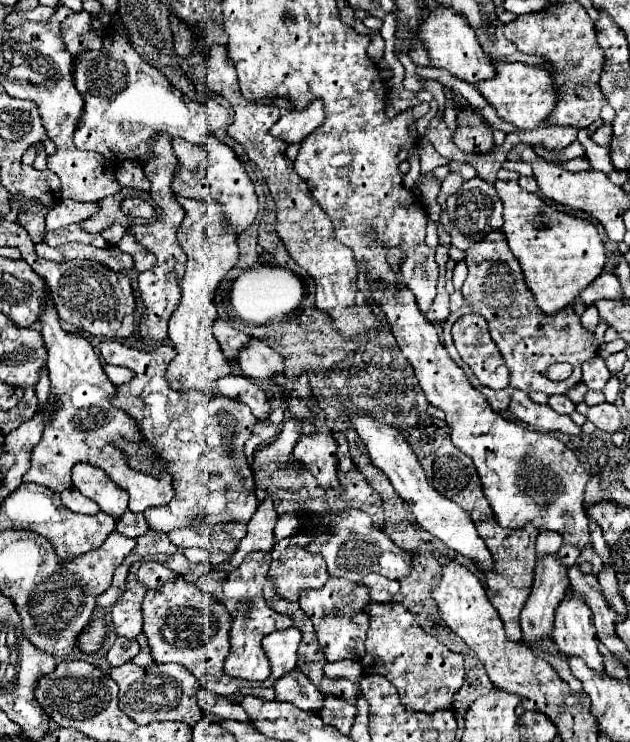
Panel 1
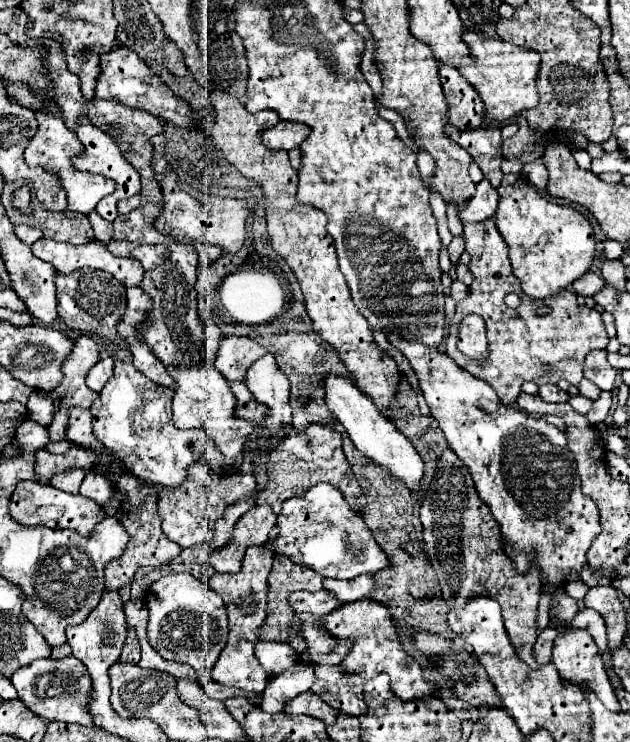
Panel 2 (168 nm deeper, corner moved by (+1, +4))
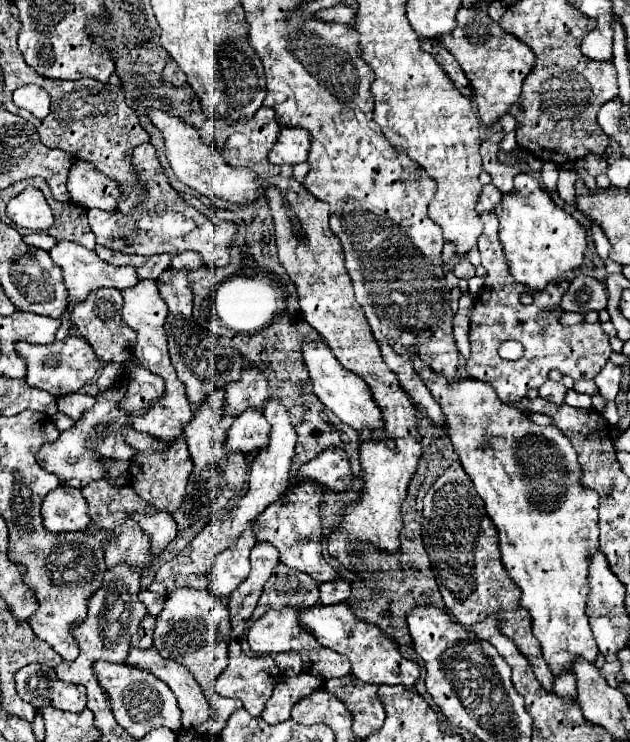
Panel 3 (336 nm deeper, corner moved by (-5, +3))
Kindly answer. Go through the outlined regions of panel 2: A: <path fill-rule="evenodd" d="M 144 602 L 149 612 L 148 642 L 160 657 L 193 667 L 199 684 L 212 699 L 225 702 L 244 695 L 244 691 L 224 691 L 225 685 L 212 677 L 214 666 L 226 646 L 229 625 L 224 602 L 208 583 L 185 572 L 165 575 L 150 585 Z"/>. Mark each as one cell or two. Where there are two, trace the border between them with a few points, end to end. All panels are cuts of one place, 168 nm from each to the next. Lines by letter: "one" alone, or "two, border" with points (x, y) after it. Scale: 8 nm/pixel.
A: one

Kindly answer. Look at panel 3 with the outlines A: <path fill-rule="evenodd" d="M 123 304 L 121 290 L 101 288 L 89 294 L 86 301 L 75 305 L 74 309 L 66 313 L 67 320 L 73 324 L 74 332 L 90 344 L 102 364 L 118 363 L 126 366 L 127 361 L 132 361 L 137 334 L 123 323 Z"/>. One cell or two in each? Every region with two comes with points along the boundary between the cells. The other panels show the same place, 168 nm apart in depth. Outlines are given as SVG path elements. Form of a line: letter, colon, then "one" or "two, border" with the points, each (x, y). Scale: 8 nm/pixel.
A: one

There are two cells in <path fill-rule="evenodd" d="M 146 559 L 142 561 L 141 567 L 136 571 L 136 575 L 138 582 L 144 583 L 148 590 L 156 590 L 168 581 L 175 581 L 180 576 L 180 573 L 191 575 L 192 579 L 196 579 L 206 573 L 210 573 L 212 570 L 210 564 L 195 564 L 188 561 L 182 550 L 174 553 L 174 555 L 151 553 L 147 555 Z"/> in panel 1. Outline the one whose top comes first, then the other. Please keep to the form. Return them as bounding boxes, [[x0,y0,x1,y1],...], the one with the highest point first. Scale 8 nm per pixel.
[[146,550,212,579],[136,560,180,590]]

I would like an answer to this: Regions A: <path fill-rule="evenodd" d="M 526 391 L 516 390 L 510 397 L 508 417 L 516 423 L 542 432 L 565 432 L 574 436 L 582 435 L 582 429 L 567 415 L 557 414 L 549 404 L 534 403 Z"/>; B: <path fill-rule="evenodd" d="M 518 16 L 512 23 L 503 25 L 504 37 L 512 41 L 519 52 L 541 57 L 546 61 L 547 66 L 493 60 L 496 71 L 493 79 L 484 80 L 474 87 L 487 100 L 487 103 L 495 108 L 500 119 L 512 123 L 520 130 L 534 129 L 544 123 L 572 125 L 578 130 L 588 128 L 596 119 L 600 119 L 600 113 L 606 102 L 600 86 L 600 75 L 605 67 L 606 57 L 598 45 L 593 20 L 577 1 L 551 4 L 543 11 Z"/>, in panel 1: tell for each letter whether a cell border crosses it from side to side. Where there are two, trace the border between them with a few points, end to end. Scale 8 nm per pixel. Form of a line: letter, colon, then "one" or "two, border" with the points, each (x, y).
A: one
B: two, border (547, 66), (547, 72), (558, 93), (559, 100), (555, 108), (545, 119), (545, 122)

